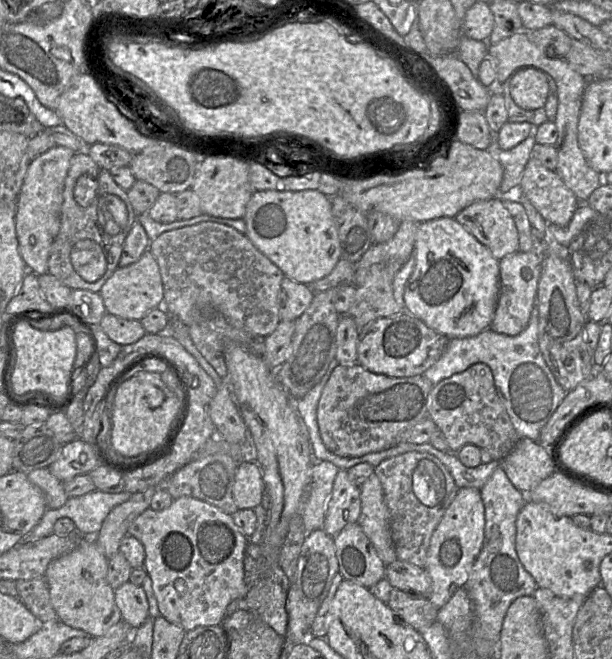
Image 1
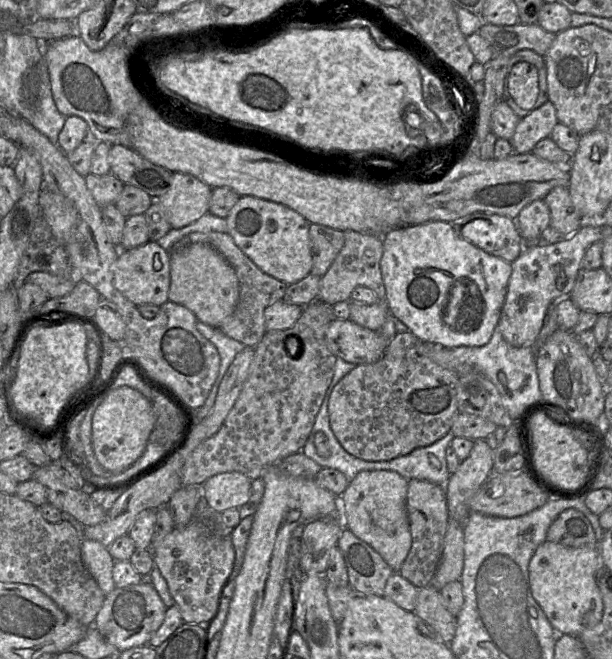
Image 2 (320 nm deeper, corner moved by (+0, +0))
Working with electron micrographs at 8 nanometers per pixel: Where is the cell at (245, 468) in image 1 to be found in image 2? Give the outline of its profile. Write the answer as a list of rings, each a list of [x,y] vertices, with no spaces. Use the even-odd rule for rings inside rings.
[[[239,472],[217,474],[202,485],[203,498],[218,513],[239,509],[249,500],[251,483],[251,479]]]

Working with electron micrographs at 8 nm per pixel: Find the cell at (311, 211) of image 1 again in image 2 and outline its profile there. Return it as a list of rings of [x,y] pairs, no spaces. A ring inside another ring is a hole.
[[[241,196],[225,218],[237,246],[266,274],[292,285],[312,269],[309,223],[293,209],[254,196]]]

